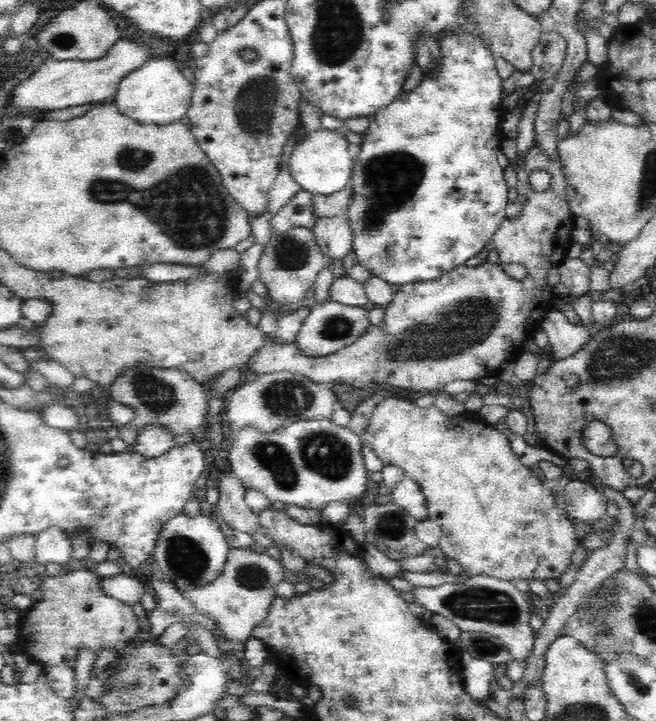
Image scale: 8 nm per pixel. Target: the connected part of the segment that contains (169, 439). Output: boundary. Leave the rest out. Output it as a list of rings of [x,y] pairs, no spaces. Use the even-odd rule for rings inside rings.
[[[159,424],[144,426],[136,438],[133,450],[146,459],[154,459],[170,452],[170,448],[174,447],[174,437],[175,434]]]

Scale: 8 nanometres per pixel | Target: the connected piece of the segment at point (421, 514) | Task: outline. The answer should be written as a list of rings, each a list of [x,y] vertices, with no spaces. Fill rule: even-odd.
[[[407,475],[398,483],[391,492],[393,500],[390,502],[406,510],[416,520],[427,518],[427,500],[421,486]]]

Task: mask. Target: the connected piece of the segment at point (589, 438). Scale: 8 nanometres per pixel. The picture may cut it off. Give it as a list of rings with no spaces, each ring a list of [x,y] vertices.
[[[590,419],[582,431],[582,442],[585,452],[597,456],[615,456],[618,445],[612,437],[612,428],[606,422]]]

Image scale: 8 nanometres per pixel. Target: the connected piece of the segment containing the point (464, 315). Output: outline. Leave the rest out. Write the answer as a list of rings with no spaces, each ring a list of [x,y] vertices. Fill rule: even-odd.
[[[532,145],[528,152],[525,154],[524,164],[521,166],[518,171],[518,185],[515,188],[520,195],[524,195],[526,197],[526,202],[523,203],[522,212],[520,212],[520,216],[518,218],[506,218],[502,224],[500,224],[500,228],[495,232],[495,236],[492,238],[492,242],[496,245],[496,252],[500,257],[500,262],[498,264],[494,264],[494,262],[483,261],[482,264],[467,267],[465,265],[457,266],[450,270],[450,272],[446,272],[442,276],[435,278],[434,280],[420,281],[408,283],[405,285],[400,285],[399,291],[395,292],[394,298],[390,301],[390,304],[387,306],[385,310],[385,322],[382,324],[376,324],[376,326],[371,326],[368,329],[368,332],[364,332],[358,340],[354,341],[354,344],[350,344],[350,346],[346,346],[346,348],[342,348],[342,350],[338,350],[338,352],[333,352],[332,354],[326,356],[317,356],[310,357],[306,356],[306,354],[300,351],[298,345],[296,343],[276,343],[276,341],[268,340],[266,344],[262,345],[261,349],[258,349],[252,358],[250,358],[247,363],[247,369],[252,372],[252,374],[262,375],[262,374],[270,374],[270,372],[284,372],[284,370],[288,372],[295,372],[296,374],[302,374],[313,380],[314,382],[327,384],[334,384],[334,382],[342,382],[342,384],[350,384],[350,386],[358,386],[358,388],[362,388],[362,386],[366,386],[366,384],[392,384],[392,386],[398,386],[398,388],[406,388],[414,392],[419,392],[424,394],[426,392],[433,393],[434,391],[444,391],[444,386],[448,384],[448,382],[452,382],[452,380],[478,380],[481,378],[486,378],[489,376],[496,377],[496,374],[500,372],[500,366],[504,364],[504,362],[514,361],[518,356],[524,341],[529,338],[530,335],[533,335],[537,330],[536,327],[540,325],[541,319],[548,315],[548,312],[554,308],[552,305],[552,301],[554,296],[556,295],[554,291],[552,291],[553,287],[547,285],[546,278],[548,278],[548,272],[552,270],[552,268],[556,268],[562,264],[565,260],[567,253],[569,252],[569,247],[572,244],[571,235],[573,228],[575,227],[575,216],[571,212],[568,200],[567,200],[567,185],[565,184],[565,175],[562,170],[562,165],[559,159],[550,159],[544,151],[540,151],[536,145]],[[534,169],[547,169],[548,173],[552,175],[551,186],[548,190],[544,192],[537,192],[532,190],[529,182],[529,175],[534,171]],[[502,264],[519,264],[524,266],[524,268],[528,269],[528,273],[526,277],[522,280],[516,280],[512,276],[509,276],[503,269]]]

